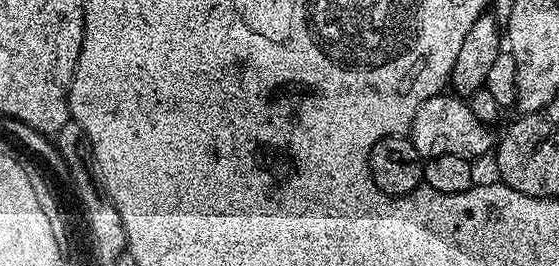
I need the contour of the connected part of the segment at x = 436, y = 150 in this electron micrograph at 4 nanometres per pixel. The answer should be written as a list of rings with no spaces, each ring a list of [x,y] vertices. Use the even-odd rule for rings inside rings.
[[[442,93],[435,97],[427,97],[427,101],[423,101],[423,105],[419,105],[407,135],[413,140],[415,149],[421,154],[422,160],[443,157],[447,153],[455,153],[455,157],[472,160],[473,155],[485,155],[488,151],[490,154],[494,150],[495,135],[493,139],[493,135],[489,131],[492,131],[490,124],[479,121],[479,117],[475,117],[475,113],[471,113],[468,102],[464,98],[453,93]]]

